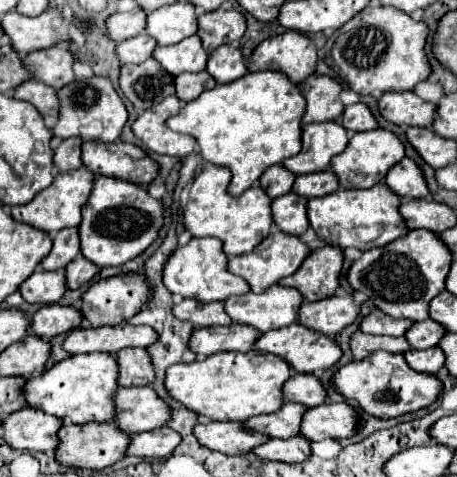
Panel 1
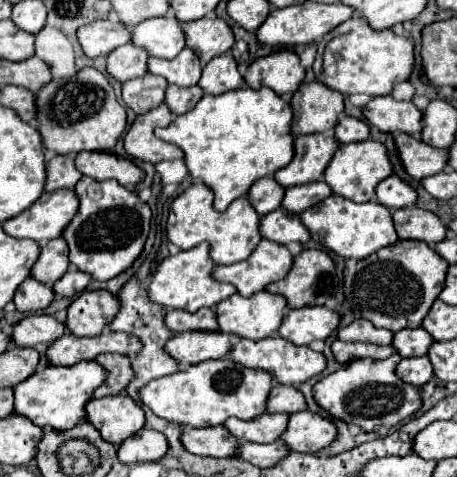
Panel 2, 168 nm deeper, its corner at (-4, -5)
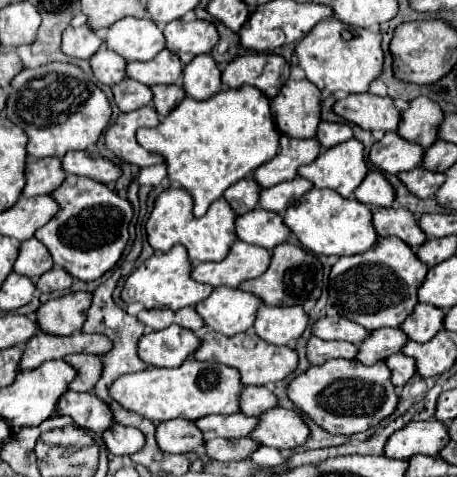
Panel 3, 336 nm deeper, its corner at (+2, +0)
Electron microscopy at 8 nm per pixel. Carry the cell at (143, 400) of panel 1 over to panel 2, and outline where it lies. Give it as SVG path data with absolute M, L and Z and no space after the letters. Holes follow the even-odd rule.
M127 395L91 399L91 403L87 403L87 417L101 437L113 445L123 443L145 427L143 409Z

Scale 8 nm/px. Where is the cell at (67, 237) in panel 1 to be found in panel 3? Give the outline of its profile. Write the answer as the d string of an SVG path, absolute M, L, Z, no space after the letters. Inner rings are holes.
M29 238L19 246L19 256L13 266L13 272L35 280L47 270L51 270L51 266L53 266L53 260L49 250L45 250L45 246L37 238Z

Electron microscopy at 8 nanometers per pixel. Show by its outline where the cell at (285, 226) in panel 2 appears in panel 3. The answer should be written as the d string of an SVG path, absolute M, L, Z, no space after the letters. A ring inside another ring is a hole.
M255 208L235 218L235 234L247 244L273 250L277 244L283 244L291 232L277 212Z

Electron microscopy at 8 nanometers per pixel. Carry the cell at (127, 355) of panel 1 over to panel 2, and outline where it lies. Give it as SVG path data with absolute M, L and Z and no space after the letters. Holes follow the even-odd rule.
M103 353L95 359L97 363L101 363L107 371L109 377L107 381L95 391L95 397L105 397L105 395L119 395L123 391L123 387L127 387L133 379L133 371L131 371L131 359L123 357L119 353L111 355L111 353Z

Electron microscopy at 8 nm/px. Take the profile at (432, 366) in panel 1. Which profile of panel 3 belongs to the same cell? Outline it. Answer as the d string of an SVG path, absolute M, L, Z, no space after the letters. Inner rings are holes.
M403 354L389 356L385 360L385 364L391 370L391 382L393 382L393 386L397 386L397 388L405 386L407 380L415 374L415 360L409 358L409 356L403 356Z

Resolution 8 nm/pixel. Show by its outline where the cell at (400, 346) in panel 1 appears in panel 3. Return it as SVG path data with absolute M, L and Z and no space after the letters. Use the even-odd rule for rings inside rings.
M311 336L307 342L307 360L309 364L323 364L331 358L353 360L357 354L357 346L349 342L325 342L321 338Z

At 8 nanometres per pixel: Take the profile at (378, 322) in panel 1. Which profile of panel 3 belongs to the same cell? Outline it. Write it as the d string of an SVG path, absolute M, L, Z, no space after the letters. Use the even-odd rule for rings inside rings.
M335 316L335 318L319 318L313 326L311 326L313 336L321 338L321 340L345 340L345 342L353 342L359 344L369 336L369 330L365 330L363 326L343 318L343 316Z

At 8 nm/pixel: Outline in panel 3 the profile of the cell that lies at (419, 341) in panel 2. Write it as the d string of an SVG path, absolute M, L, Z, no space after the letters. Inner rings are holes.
M381 328L373 330L365 342L357 346L357 362L371 366L373 362L385 360L391 354L397 354L401 346L407 342L407 336L401 332L401 328Z

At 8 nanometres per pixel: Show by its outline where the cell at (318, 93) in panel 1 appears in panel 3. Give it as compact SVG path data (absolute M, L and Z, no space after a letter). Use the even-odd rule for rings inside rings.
M287 80L275 98L269 100L273 120L281 134L293 138L315 138L319 126L319 92L309 80Z

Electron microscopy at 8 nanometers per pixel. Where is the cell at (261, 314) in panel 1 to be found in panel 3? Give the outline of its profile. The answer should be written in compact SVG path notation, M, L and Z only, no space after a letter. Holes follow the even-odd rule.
M219 286L213 288L205 300L195 304L195 310L211 330L235 336L253 326L255 312L259 308L257 304L261 304L261 300L249 292Z

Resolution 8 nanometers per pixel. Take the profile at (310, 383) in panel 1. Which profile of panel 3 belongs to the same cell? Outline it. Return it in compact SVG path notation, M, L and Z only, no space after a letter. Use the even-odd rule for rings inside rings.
M245 386L241 390L241 414L259 416L261 412L265 412L273 406L277 406L277 400L271 390L267 390L263 386Z

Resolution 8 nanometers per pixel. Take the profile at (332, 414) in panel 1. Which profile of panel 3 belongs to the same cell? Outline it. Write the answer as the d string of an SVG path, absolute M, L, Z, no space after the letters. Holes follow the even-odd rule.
M273 408L265 410L265 414L259 414L257 428L249 436L261 446L273 446L279 450L297 448L307 440L309 428L295 410Z

